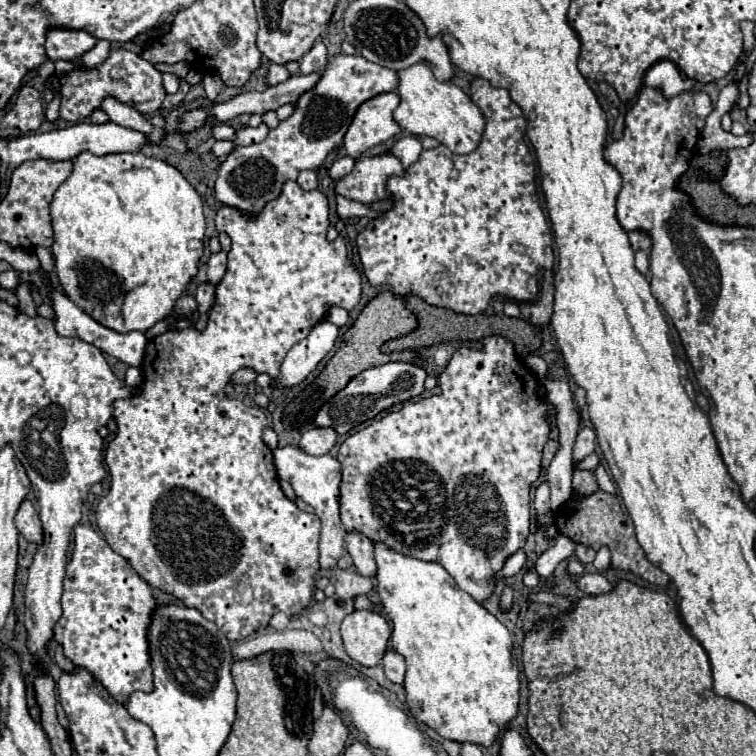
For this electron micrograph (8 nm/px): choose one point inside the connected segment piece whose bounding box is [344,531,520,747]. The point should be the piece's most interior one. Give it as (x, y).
(461, 681)

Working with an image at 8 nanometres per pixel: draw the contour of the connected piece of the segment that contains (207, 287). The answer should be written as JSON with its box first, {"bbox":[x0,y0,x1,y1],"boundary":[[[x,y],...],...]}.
{"bbox":[196,283,214,329],"boundary":[[[200,283],[198,291],[196,291],[196,301],[198,301],[198,309],[200,309],[200,317],[196,321],[196,327],[204,329],[204,323],[208,319],[210,309],[212,309],[212,303],[214,303],[214,285],[212,283]]]}

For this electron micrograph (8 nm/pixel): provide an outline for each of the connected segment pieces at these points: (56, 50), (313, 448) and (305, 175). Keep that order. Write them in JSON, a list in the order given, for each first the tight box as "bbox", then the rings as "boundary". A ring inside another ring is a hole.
[{"bbox":[46,27,96,61],"boundary":[[[52,27],[46,33],[46,53],[52,61],[80,59],[82,53],[94,47],[94,43],[96,43],[96,37],[78,29]]]},{"bbox":[298,427,336,455],"boundary":[[[314,427],[300,437],[298,447],[308,455],[326,455],[336,443],[336,431],[330,427]]]},{"bbox":[298,171,318,189],"boundary":[[[302,171],[298,175],[298,183],[302,189],[316,189],[318,187],[318,179],[316,179],[316,173],[314,171]]]}]

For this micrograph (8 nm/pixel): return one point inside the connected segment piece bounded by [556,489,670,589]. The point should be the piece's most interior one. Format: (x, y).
(598, 521)

